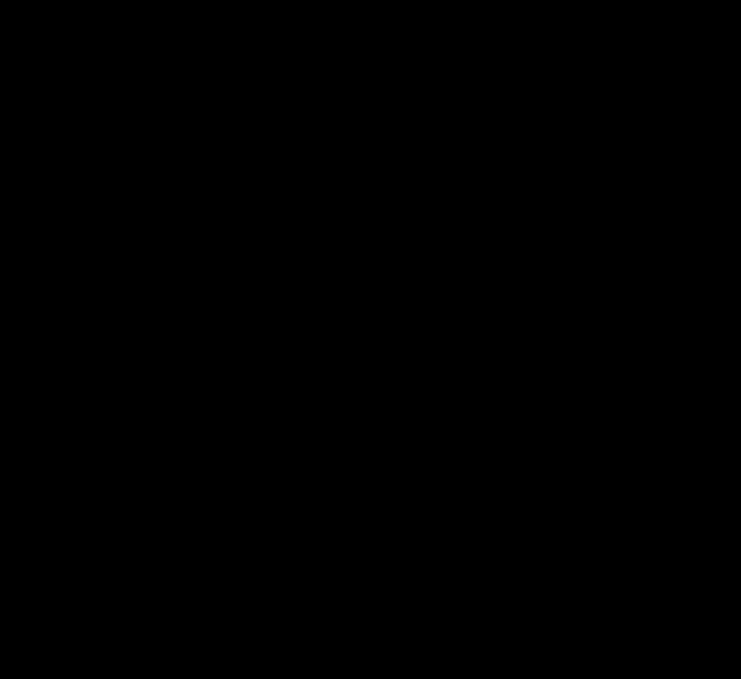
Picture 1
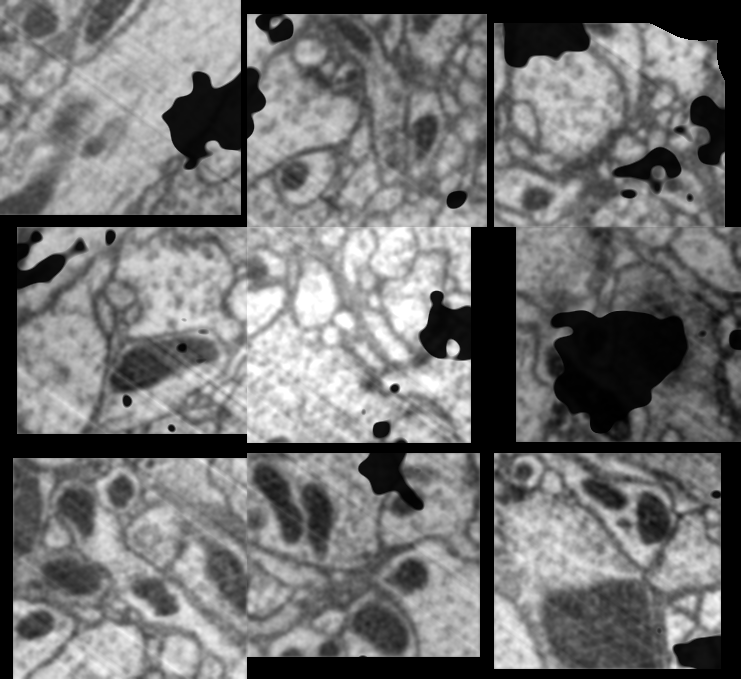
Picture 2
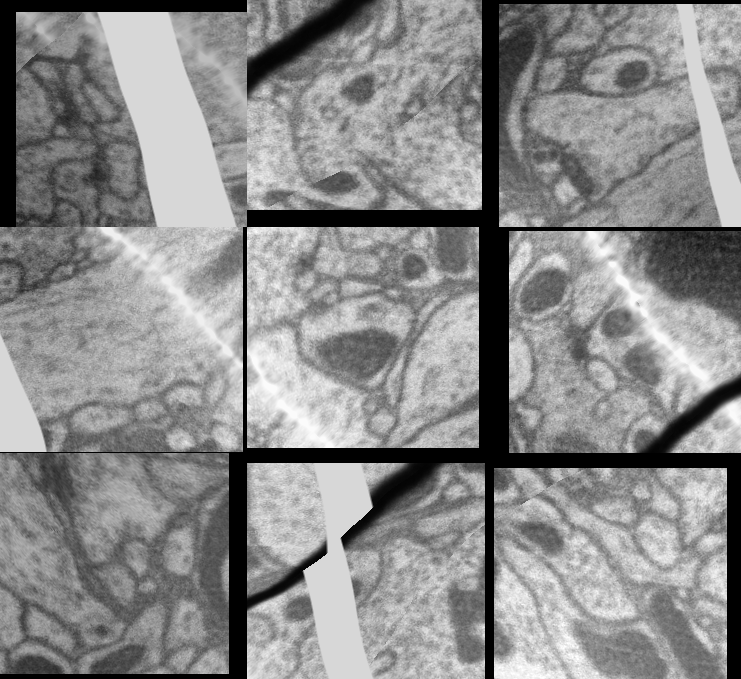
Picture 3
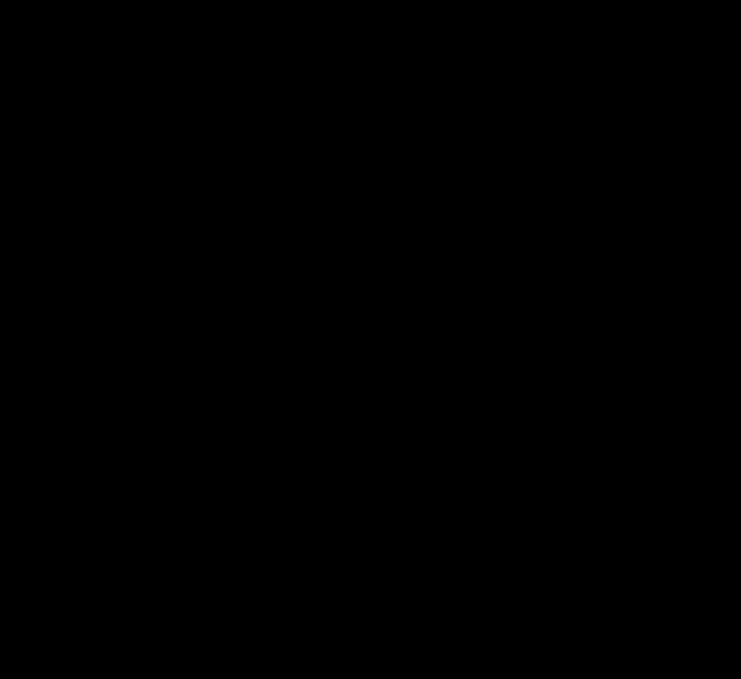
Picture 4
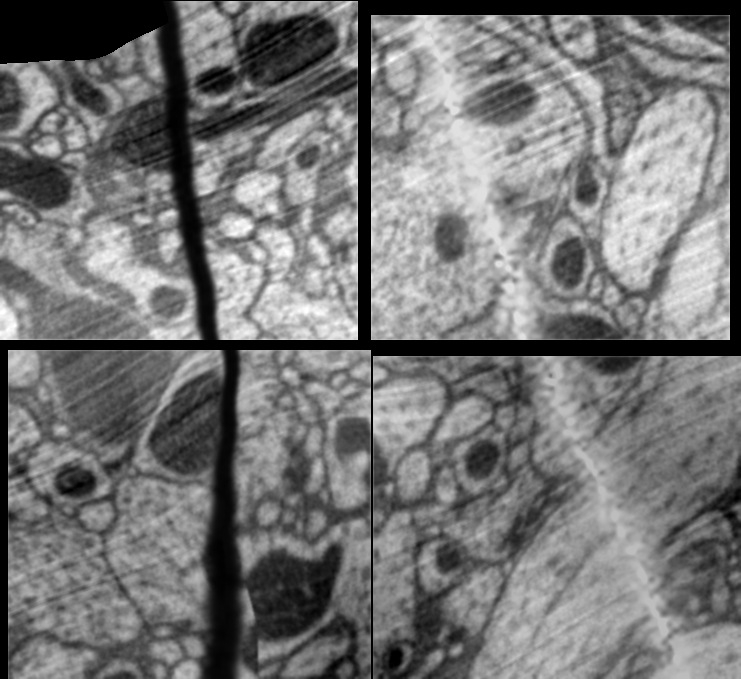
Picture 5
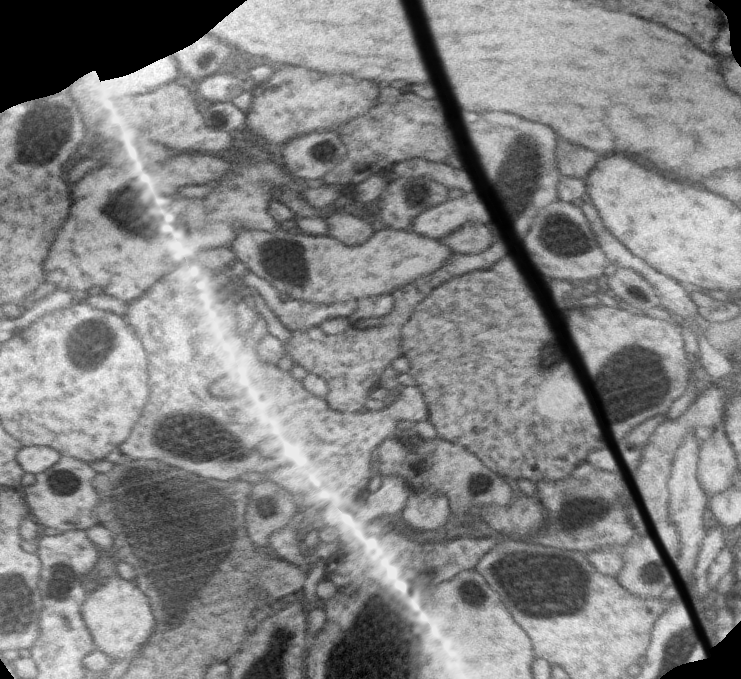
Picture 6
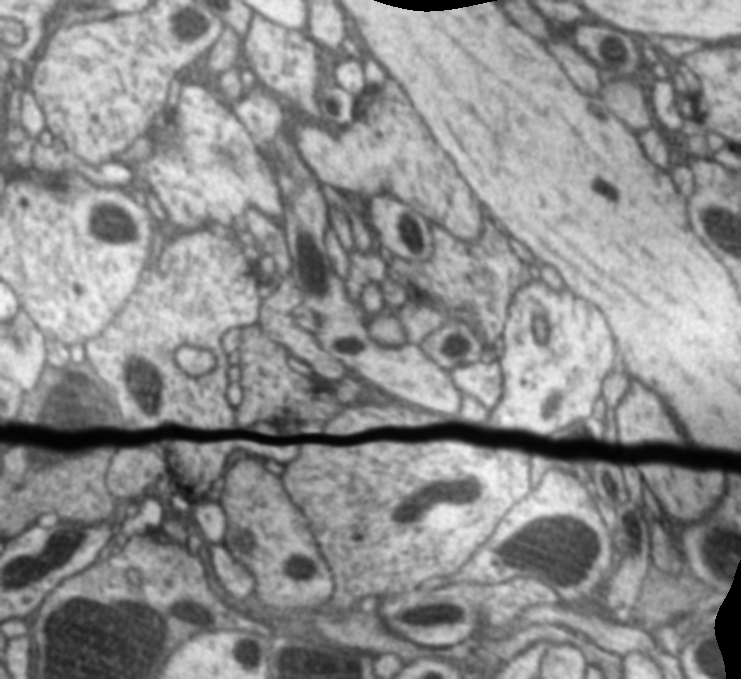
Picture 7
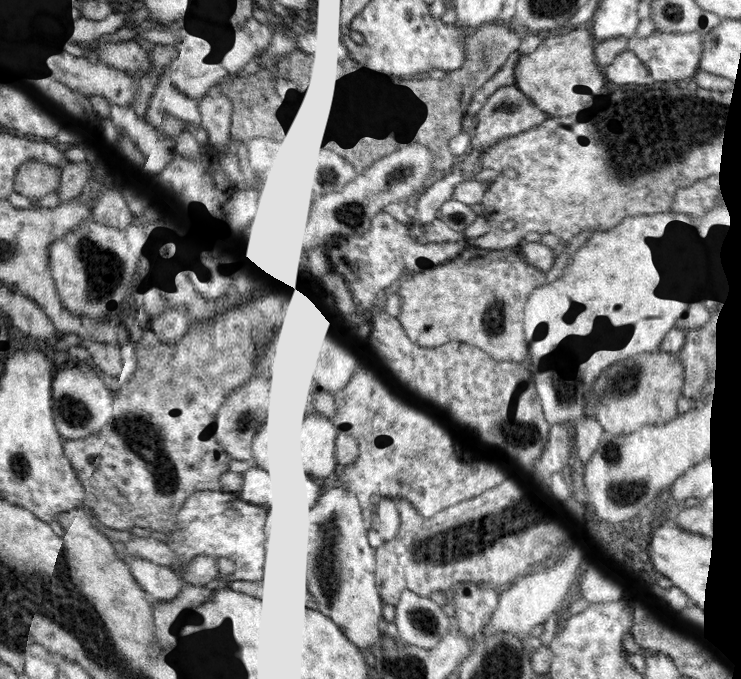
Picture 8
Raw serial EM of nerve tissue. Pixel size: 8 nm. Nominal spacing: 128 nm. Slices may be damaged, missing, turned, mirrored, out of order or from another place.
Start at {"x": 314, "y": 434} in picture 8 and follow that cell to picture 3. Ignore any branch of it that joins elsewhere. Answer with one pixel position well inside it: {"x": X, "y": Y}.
{"x": 235, "y": 157}

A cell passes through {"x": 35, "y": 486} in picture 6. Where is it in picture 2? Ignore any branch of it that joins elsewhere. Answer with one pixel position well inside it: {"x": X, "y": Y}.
{"x": 702, "y": 251}

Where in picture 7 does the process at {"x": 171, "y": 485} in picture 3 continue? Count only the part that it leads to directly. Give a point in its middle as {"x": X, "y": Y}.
{"x": 264, "y": 231}

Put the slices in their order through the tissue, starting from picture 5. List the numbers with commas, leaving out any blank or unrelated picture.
5, 6, 7, 3, 2, 8

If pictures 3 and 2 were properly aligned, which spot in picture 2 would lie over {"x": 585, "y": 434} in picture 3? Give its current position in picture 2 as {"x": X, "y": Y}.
{"x": 679, "y": 414}

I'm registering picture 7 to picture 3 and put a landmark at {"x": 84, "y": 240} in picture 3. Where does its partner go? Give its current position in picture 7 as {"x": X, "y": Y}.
{"x": 545, "y": 304}

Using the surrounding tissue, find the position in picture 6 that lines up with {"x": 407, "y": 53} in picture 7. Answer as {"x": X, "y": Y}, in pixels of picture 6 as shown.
{"x": 271, "y": 33}

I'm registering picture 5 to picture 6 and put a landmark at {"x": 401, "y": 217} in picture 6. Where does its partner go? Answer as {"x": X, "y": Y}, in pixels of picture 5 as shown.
{"x": 455, "y": 436}

